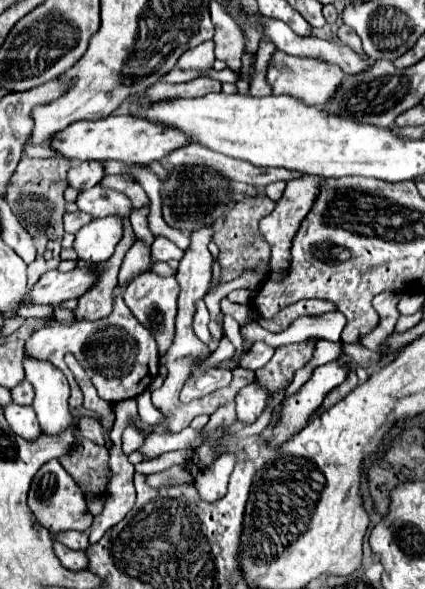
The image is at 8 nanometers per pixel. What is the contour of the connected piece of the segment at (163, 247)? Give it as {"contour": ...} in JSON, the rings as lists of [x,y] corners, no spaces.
{"contour":[[[157,237],[155,243],[153,243],[153,247],[151,247],[151,263],[149,263],[147,269],[151,269],[155,263],[167,261],[167,259],[177,259],[179,261],[183,255],[185,253],[173,241],[169,241],[165,237]]]}

